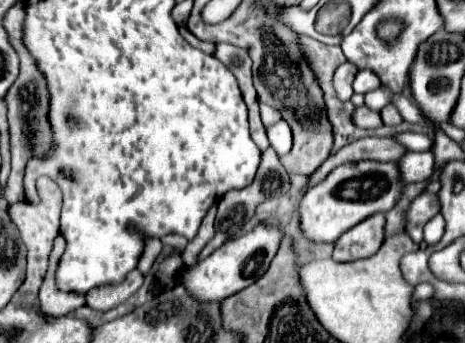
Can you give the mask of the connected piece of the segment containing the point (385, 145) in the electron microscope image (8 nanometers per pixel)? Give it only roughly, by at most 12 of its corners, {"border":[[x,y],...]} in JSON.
{"border":[[366,137],[332,153],[310,177],[320,183],[334,167],[398,161],[404,149],[390,137]]}

